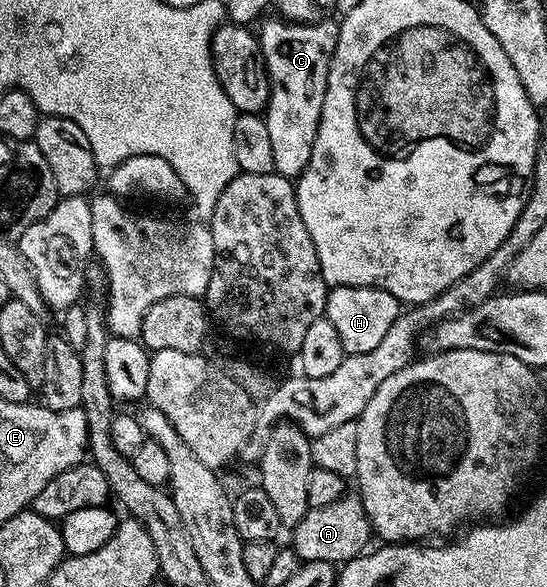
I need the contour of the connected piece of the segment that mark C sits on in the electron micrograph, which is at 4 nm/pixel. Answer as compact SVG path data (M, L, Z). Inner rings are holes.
M331 19L316 21L314 25L274 20L264 20L257 29L259 46L271 80L265 120L273 146L275 172L288 179L297 179L305 167L309 167L309 159L313 155L313 143L323 114L331 56L339 42L339 25Z

